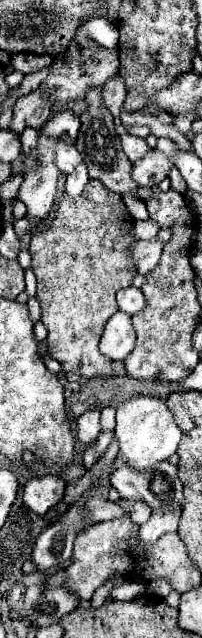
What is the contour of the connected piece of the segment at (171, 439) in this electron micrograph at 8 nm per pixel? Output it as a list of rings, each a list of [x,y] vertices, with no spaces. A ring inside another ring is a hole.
[[[132,396],[116,408],[116,440],[118,454],[126,460],[126,464],[134,470],[146,470],[162,460],[168,460],[180,442],[180,428],[176,426],[168,406],[160,398],[150,396]]]

